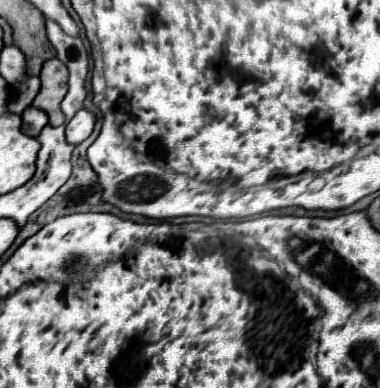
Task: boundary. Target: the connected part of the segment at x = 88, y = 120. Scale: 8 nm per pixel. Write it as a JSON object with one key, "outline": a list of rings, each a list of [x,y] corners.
{"outline":[[[82,107],[74,115],[74,119],[66,123],[66,139],[68,139],[68,143],[76,143],[76,145],[82,143],[92,133],[94,125],[96,125],[96,115]]]}

